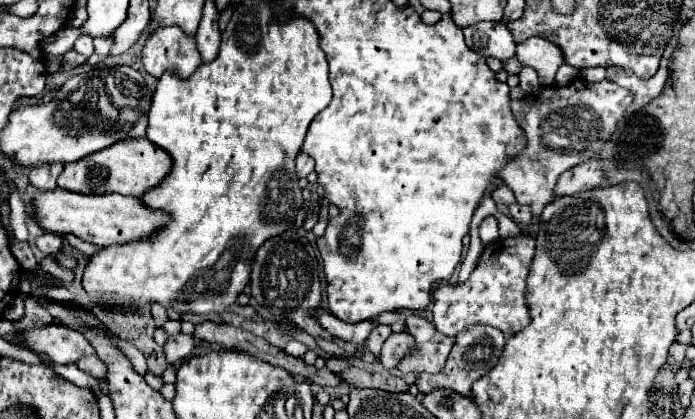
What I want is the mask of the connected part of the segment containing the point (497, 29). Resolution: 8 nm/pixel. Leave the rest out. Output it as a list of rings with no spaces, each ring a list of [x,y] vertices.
[[[479,22],[475,26],[463,28],[465,42],[467,46],[481,54],[483,58],[493,56],[501,62],[509,60],[515,56],[515,42],[505,24],[495,24],[495,22]]]

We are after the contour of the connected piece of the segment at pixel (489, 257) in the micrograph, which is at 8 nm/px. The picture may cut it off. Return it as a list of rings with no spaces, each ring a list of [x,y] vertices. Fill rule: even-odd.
[[[531,236],[499,238],[485,246],[471,278],[463,284],[443,284],[433,294],[433,324],[445,336],[457,336],[471,324],[489,324],[511,336],[529,324],[529,310],[525,306],[525,286],[529,264],[535,254],[535,240]]]

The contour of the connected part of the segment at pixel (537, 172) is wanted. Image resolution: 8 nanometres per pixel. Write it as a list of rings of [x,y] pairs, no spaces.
[[[575,78],[567,86],[543,86],[533,94],[525,94],[521,100],[511,100],[511,110],[525,132],[527,148],[517,158],[511,158],[497,178],[505,180],[515,200],[531,206],[533,216],[539,218],[543,208],[555,198],[553,188],[557,178],[565,170],[591,160],[603,148],[631,100],[631,92],[611,80],[591,84],[585,78]]]

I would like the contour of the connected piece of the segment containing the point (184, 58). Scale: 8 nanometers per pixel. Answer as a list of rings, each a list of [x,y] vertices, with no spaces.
[[[177,26],[159,28],[157,34],[149,36],[141,54],[143,68],[161,78],[161,74],[173,70],[179,78],[189,78],[201,64],[201,56],[195,46],[195,38],[183,34]]]

